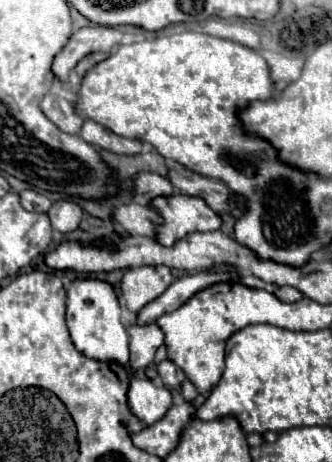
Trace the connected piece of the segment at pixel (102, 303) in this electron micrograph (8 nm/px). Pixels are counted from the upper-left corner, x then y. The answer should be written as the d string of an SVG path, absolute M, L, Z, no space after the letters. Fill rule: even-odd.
M77 279L67 291L67 327L75 349L95 361L129 361L129 337L121 323L121 305L109 283L97 279Z

